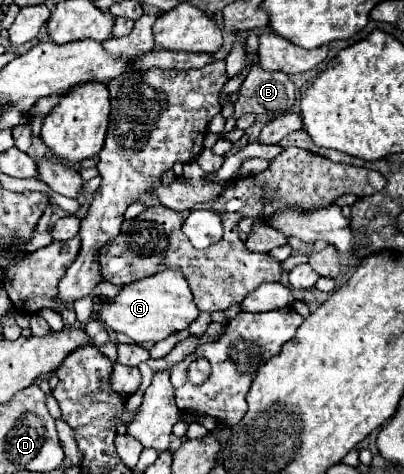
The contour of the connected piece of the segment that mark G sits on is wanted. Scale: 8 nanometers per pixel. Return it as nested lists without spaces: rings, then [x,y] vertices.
[[[166,269],[162,273],[156,273],[152,277],[122,287],[122,291],[118,293],[118,297],[112,299],[112,303],[100,303],[98,321],[102,321],[106,327],[110,327],[116,333],[128,335],[136,343],[144,343],[144,341],[156,343],[170,337],[172,333],[188,329],[190,323],[198,319],[198,315],[200,309],[192,299],[192,291],[184,275],[180,275],[180,271]]]

